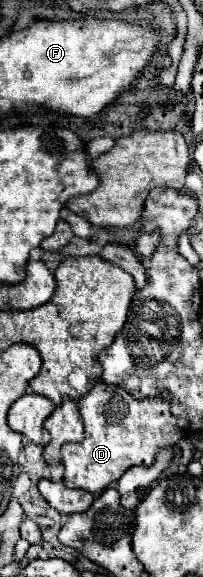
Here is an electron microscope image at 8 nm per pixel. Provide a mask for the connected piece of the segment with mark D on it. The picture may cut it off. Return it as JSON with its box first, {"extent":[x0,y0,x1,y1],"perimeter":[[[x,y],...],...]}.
{"extent":[62,381,184,495],"perimeter":[[[98,381],[92,391],[78,401],[78,405],[86,439],[82,443],[66,443],[62,447],[62,463],[66,467],[64,485],[78,487],[94,495],[100,495],[116,483],[126,469],[134,465],[150,467],[160,449],[174,447],[184,435],[176,423],[176,417],[172,417],[168,393],[152,399],[134,399],[120,387]]]}

